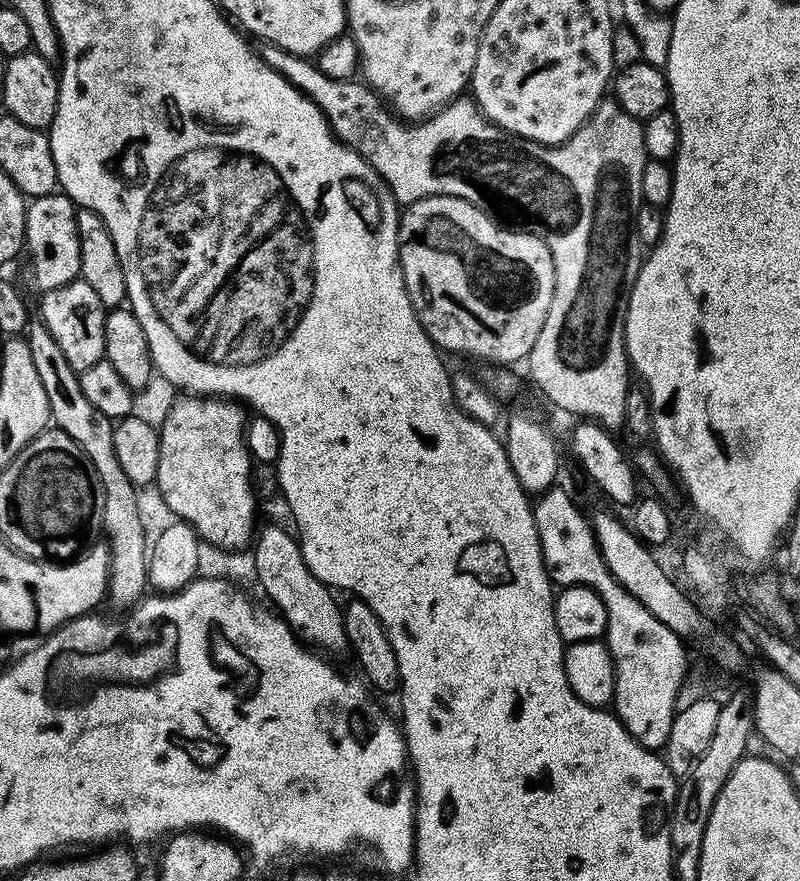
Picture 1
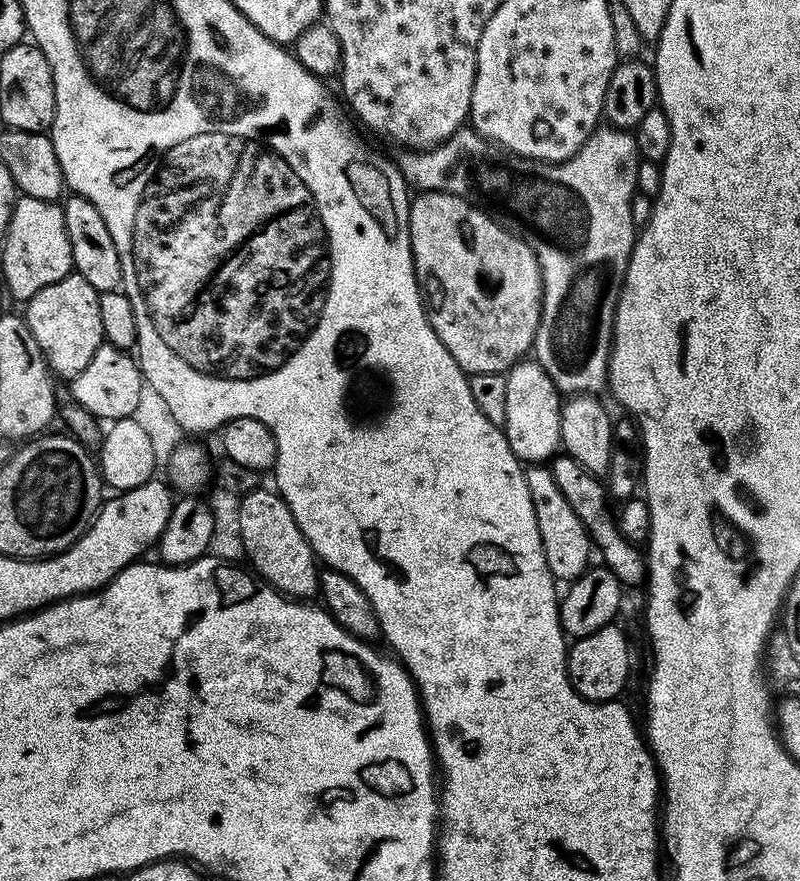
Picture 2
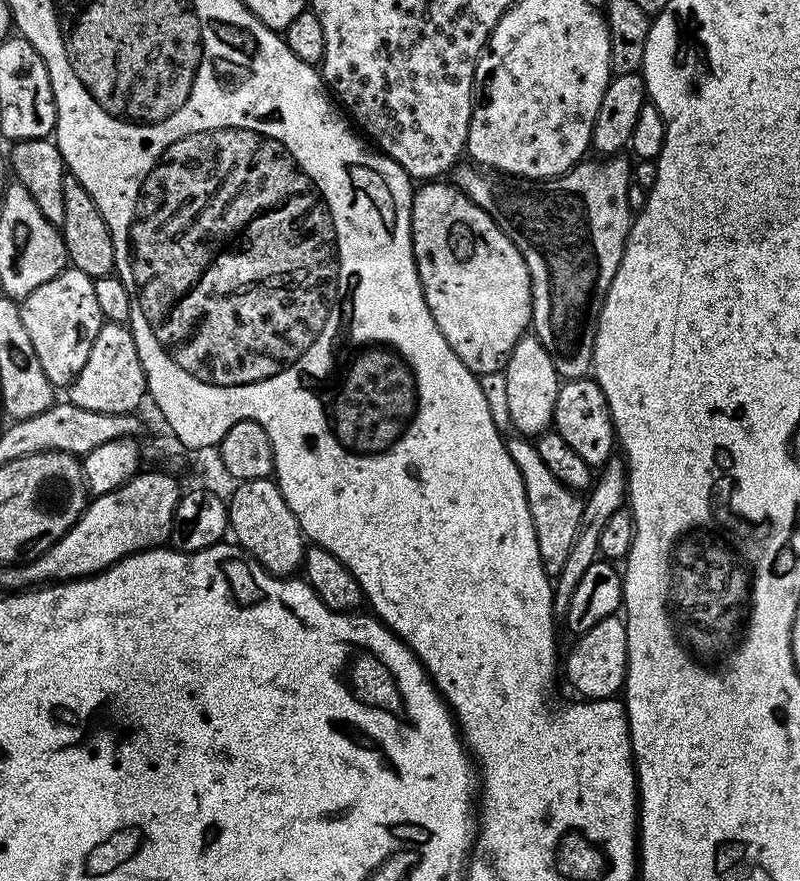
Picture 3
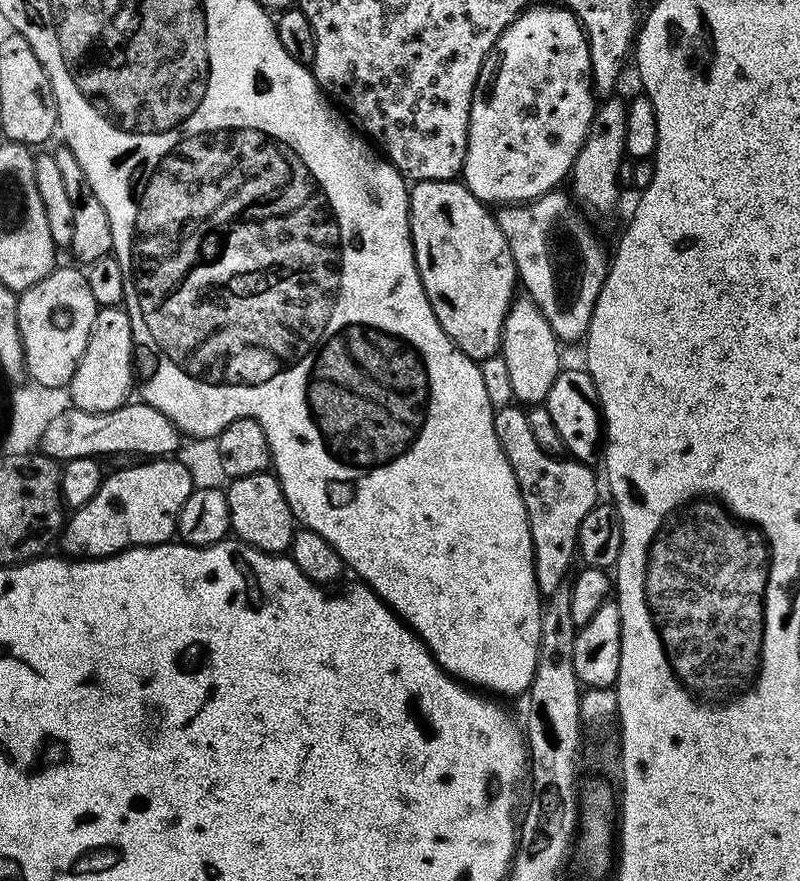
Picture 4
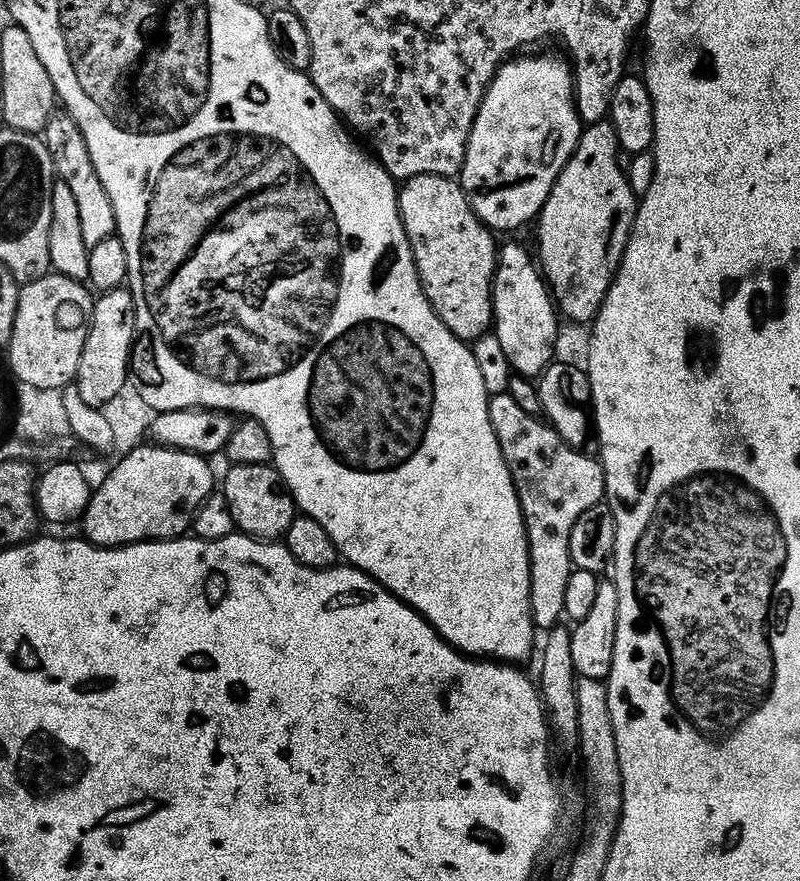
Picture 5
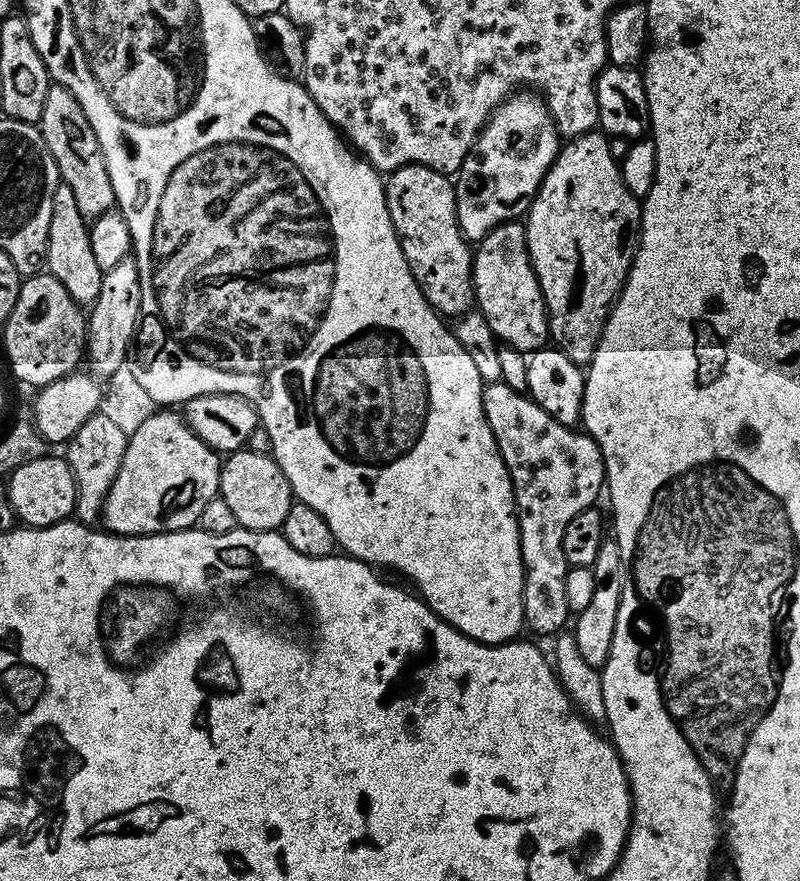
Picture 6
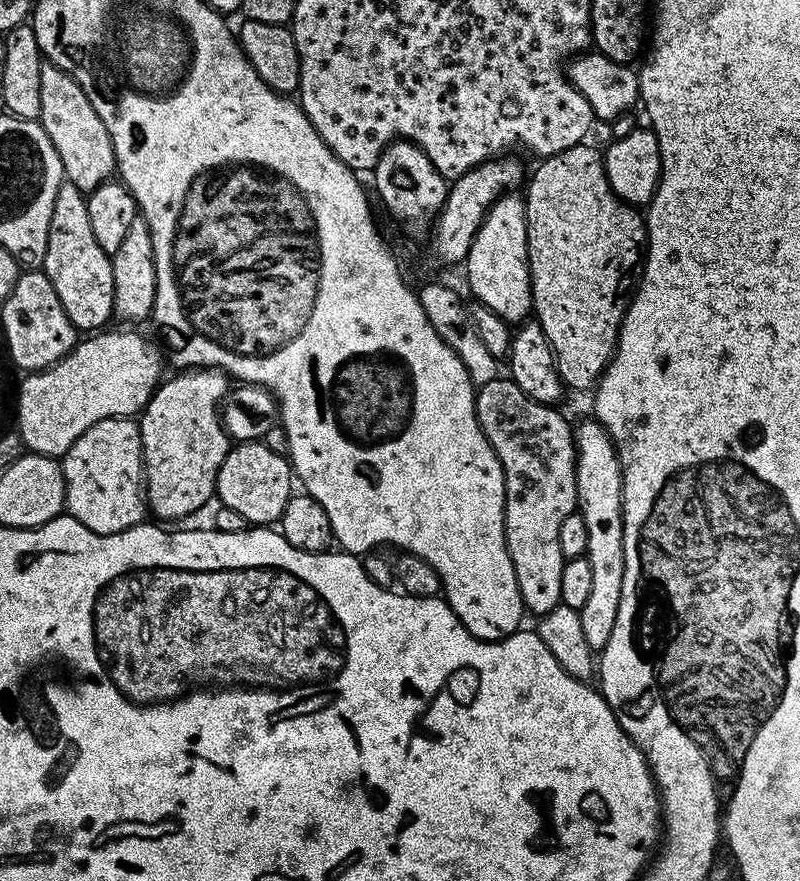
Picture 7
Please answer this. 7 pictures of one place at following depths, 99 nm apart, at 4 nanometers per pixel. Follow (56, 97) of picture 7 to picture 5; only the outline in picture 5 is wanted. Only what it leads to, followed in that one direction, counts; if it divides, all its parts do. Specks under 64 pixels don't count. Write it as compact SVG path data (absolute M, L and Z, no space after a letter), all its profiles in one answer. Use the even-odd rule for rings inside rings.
M57 111L46 122L42 139L46 150L50 150L55 179L66 182L66 186L70 186L74 193L82 242L86 242L88 249L98 246L98 242L112 236L116 231L114 206L110 206L110 194L106 194L106 186L102 178L98 178L98 170L94 170L94 162L90 162L90 150L86 150L86 138L82 138L78 122L74 122L74 118L70 118L67 112Z

